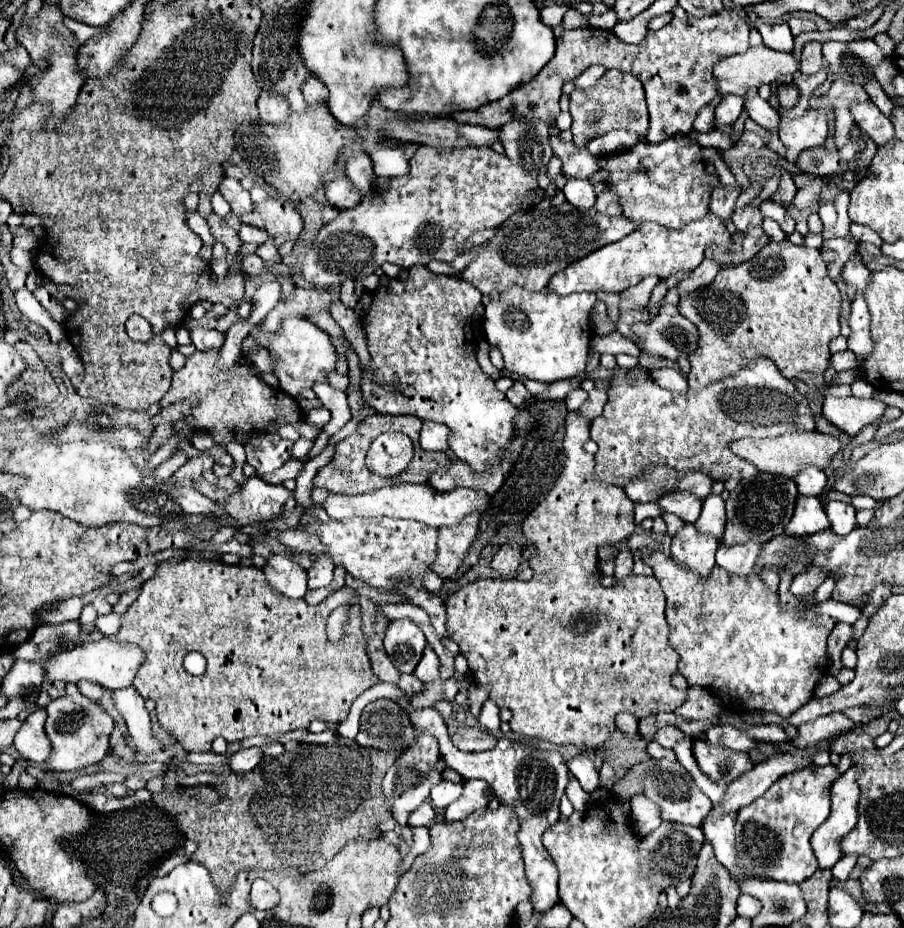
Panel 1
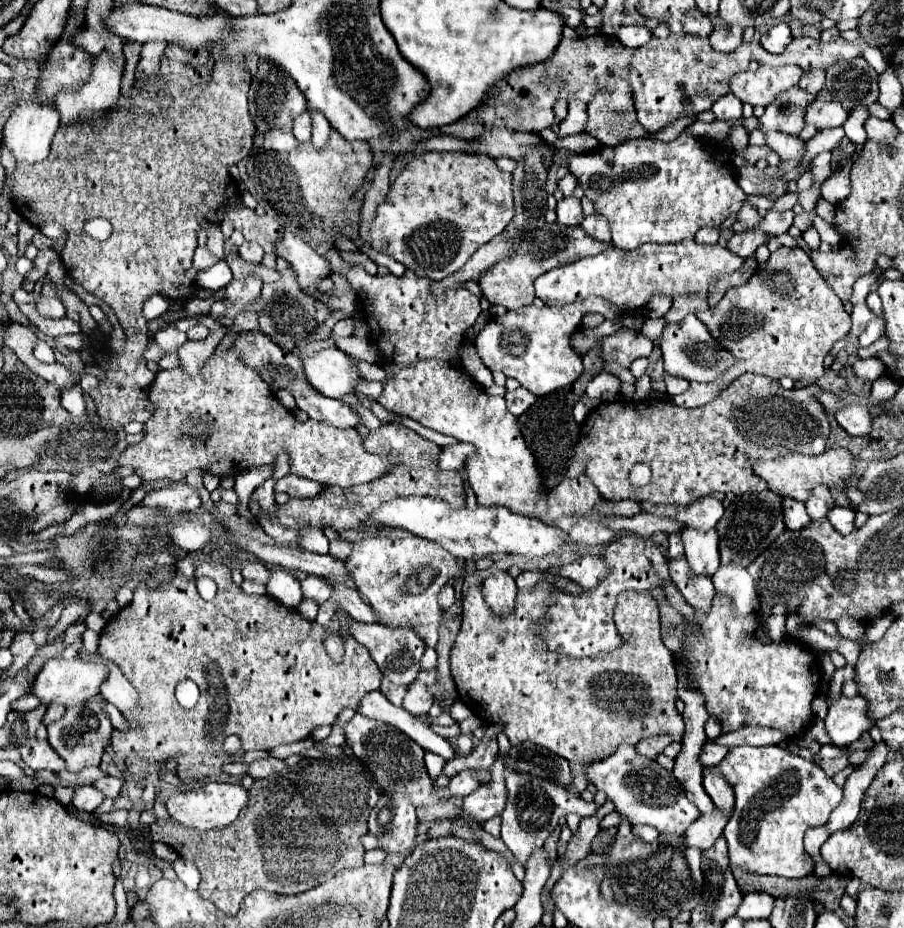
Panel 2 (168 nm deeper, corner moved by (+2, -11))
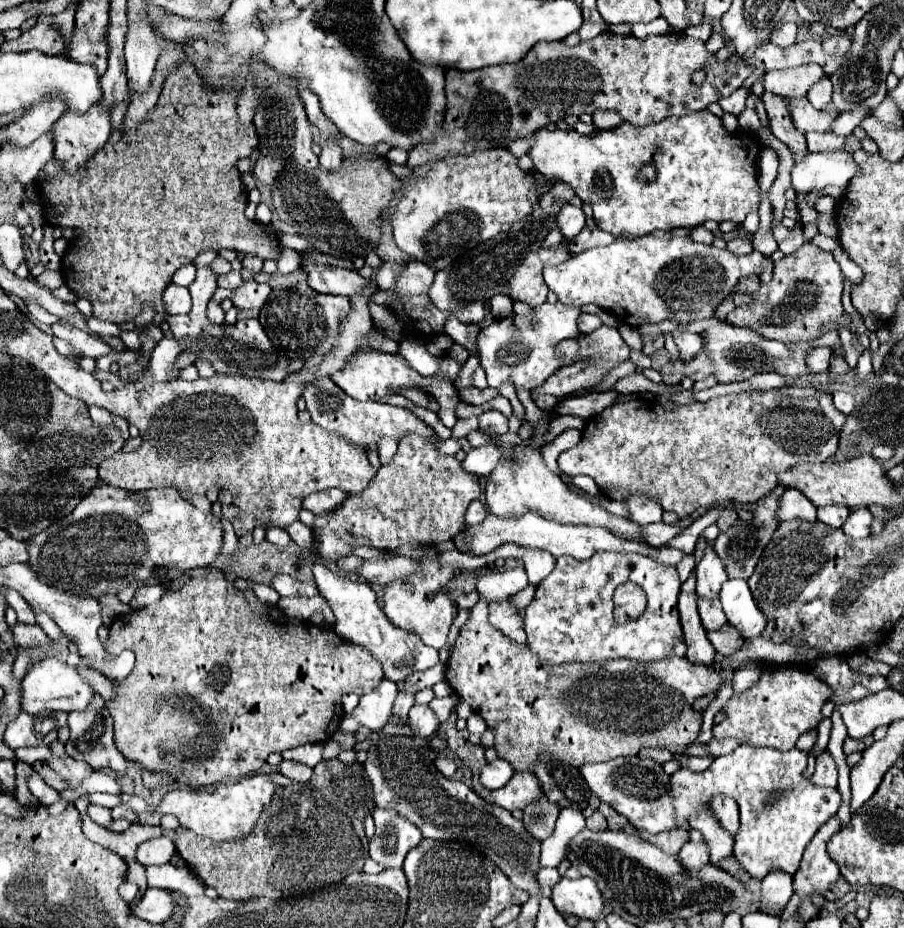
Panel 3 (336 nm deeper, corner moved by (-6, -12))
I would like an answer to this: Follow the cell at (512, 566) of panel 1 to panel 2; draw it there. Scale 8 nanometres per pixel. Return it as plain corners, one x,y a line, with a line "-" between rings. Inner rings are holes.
499,571
483,581
483,597
493,615
497,617
507,617
513,613
515,607
515,597
517,597
517,587
515,579
509,577
507,571

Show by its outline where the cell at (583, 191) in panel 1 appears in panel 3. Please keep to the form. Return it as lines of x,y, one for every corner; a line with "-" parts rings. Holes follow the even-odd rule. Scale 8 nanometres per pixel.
565,204
557,216
557,224
565,238
575,238
585,226
585,214
581,208
573,204

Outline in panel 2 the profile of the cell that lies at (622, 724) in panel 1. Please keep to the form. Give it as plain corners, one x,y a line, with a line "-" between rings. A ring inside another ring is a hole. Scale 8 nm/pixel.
619,747
615,755
591,763
587,767
587,781
603,791
607,799
613,801
615,809
631,821
631,825
643,823
665,835
683,835
687,827
699,819
697,807
685,797
673,773
665,771
657,761
637,755
635,747

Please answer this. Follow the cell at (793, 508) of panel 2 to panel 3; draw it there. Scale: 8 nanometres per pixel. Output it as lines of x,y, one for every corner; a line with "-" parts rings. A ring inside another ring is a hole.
787,488
787,492
783,492
783,496
781,496
781,508
777,510
779,520
801,518
801,520
813,522
813,520
817,520
815,514
817,514
817,508
799,490

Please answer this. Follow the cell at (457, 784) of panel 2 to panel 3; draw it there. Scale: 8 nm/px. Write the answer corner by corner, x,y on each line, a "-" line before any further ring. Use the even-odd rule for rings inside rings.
497,758
497,760
493,760
493,762
487,762
487,764
481,768
479,782
481,782
487,790
495,790
495,788
503,786
503,784
513,776
513,772
515,772
515,770
513,770
505,760

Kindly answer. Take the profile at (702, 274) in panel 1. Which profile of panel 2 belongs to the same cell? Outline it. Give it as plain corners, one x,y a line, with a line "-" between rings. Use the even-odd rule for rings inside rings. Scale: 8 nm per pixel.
689,295
689,297
677,297
671,305
671,309
665,313
665,321
667,323
681,323
685,319
685,315
705,309
707,301
697,297
697,295

